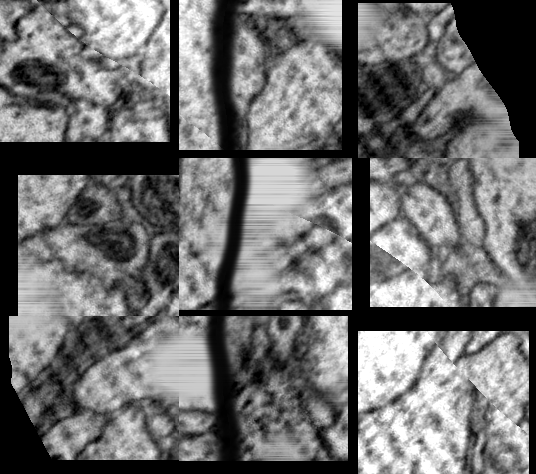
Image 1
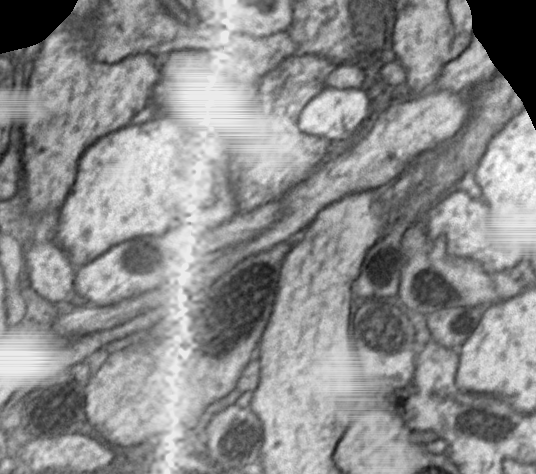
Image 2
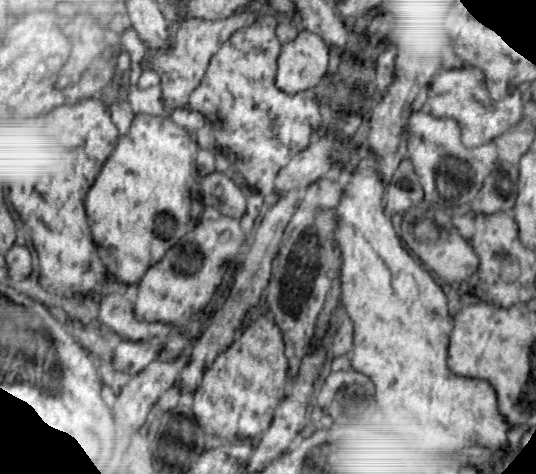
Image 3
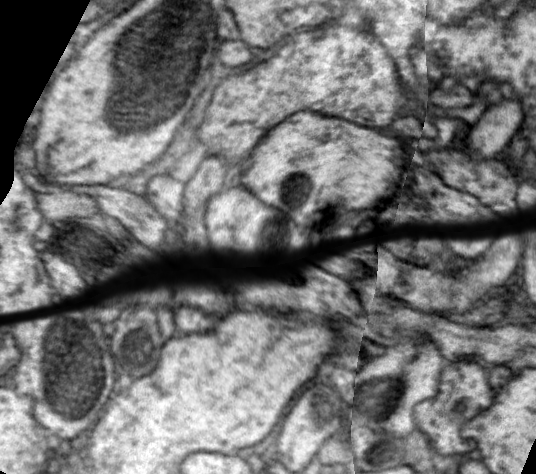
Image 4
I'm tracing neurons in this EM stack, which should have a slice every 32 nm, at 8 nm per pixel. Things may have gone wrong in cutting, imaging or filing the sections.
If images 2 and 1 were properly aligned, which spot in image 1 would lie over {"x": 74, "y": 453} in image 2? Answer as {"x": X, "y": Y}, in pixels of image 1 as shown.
{"x": 363, "y": 44}

